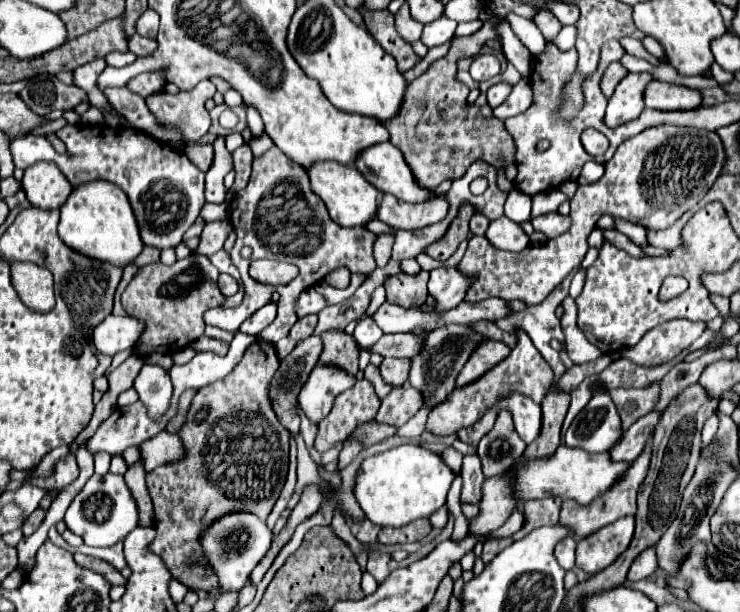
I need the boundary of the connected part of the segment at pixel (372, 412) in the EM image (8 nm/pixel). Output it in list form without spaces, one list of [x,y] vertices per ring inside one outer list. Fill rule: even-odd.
[[[366,378],[358,380],[354,388],[344,390],[336,396],[332,412],[318,424],[314,448],[318,452],[326,452],[334,444],[346,440],[360,424],[374,420],[378,408],[380,400],[374,392],[372,382]]]

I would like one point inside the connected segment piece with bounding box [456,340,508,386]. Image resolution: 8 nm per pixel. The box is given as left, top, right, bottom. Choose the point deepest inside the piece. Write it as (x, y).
(486, 354)

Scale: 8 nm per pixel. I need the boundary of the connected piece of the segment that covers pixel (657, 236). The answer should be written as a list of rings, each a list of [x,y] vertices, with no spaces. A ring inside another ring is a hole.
[[[686,212],[682,218],[678,218],[672,224],[672,228],[666,228],[666,230],[648,230],[648,242],[652,246],[664,248],[664,250],[672,250],[672,248],[680,246],[680,230],[688,222],[690,216],[692,216],[692,212]]]

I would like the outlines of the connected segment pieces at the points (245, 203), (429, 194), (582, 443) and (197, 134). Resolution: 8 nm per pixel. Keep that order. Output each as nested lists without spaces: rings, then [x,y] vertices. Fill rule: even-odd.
[[[272,146],[262,156],[254,158],[250,182],[242,192],[236,194],[236,208],[238,208],[238,214],[230,216],[230,220],[234,224],[238,238],[230,256],[234,266],[240,270],[242,282],[246,286],[246,296],[242,304],[236,308],[226,308],[224,312],[216,312],[216,310],[204,312],[206,324],[224,328],[228,332],[236,332],[240,324],[248,316],[252,316],[256,308],[268,302],[272,293],[277,291],[280,294],[278,316],[266,330],[262,330],[264,342],[276,344],[278,340],[288,336],[290,328],[296,322],[296,314],[292,306],[302,290],[314,286],[326,274],[338,268],[348,268],[352,274],[370,274],[376,268],[376,262],[374,262],[376,234],[372,234],[368,228],[340,228],[336,222],[332,222],[332,218],[328,216],[326,204],[310,188],[310,178],[306,168],[290,160],[276,146]],[[258,258],[292,262],[300,268],[300,274],[286,286],[260,284],[248,274],[250,262]]]
[[[390,142],[374,144],[372,148],[366,148],[354,166],[380,192],[394,194],[404,202],[418,204],[438,196],[434,190],[422,188],[416,182],[410,166],[402,158],[402,152]]]
[[[598,392],[580,410],[572,426],[564,434],[564,442],[570,448],[582,448],[588,452],[608,452],[620,438],[620,416],[608,392]]]
[[[204,80],[188,92],[184,90],[178,94],[156,92],[146,98],[146,104],[160,126],[164,128],[170,126],[182,132],[184,140],[196,142],[210,128],[210,114],[204,104],[208,98],[214,96],[214,92],[216,92],[214,84],[210,80]]]

